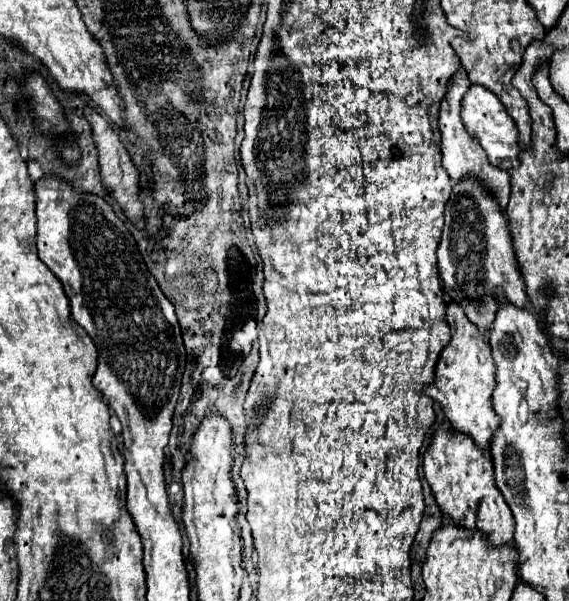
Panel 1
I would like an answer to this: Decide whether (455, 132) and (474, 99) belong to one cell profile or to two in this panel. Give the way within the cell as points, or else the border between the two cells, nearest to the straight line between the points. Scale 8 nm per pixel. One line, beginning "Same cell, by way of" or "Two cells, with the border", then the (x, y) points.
Two cells, with the border (471, 84), (470, 89), (468, 89), (468, 92), (462, 99), (462, 123), (470, 132), (470, 135), (478, 140), (487, 157)

